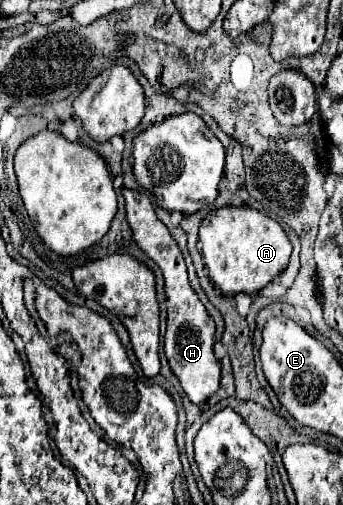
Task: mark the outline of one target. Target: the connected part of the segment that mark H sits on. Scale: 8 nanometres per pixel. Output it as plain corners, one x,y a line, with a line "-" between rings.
123,188
125,208
127,208
127,222
131,226
133,238
137,246
161,268
165,278
165,304
167,304
167,332
165,332
165,356
173,374
177,376
183,392
193,404
205,404
217,390
219,390
219,374
221,364
213,356
215,344
215,322
207,314
205,306
193,292
183,256
177,248
177,242
169,234
167,226
155,216
153,204
147,194

